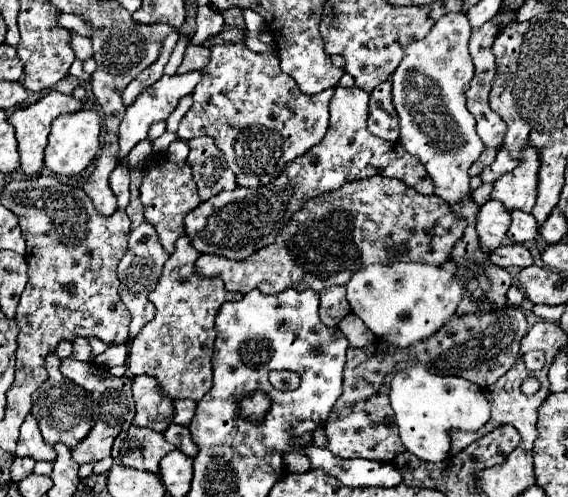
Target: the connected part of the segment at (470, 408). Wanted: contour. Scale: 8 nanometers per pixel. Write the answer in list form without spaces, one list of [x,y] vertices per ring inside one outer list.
[[[415,363],[393,377],[389,399],[405,449],[429,463],[439,463],[449,457],[449,433],[453,429],[475,431],[489,421],[489,403],[479,385],[463,377],[437,375],[423,363]]]

